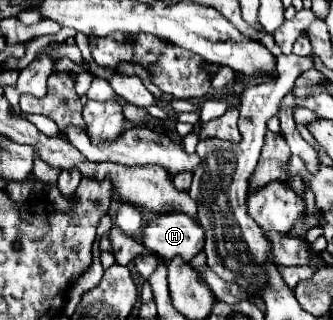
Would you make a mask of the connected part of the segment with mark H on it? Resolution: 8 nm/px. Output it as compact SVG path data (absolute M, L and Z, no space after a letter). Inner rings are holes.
M184 213L160 215L148 221L140 235L142 245L166 261L174 257L190 261L204 247L204 229Z

